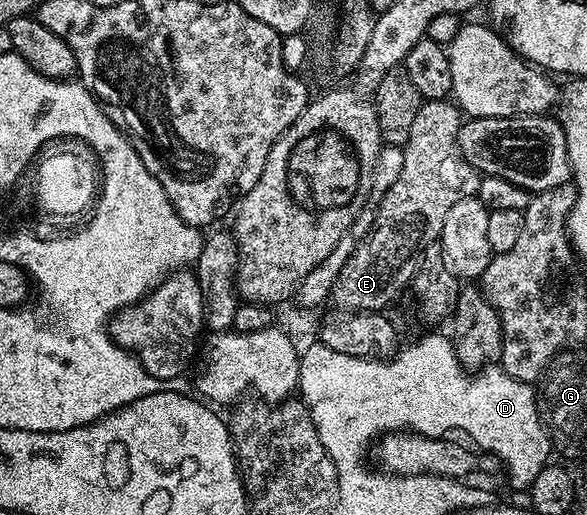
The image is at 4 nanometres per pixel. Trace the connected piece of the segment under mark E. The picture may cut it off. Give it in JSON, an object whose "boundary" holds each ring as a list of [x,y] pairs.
{"boundary":[[[449,99],[427,100],[422,103],[416,119],[412,122],[412,130],[408,130],[408,142],[402,148],[404,168],[400,170],[400,178],[392,182],[392,188],[388,190],[386,197],[375,207],[373,226],[370,227],[369,233],[358,241],[348,262],[344,262],[344,270],[340,270],[336,278],[332,293],[332,304],[338,307],[335,309],[346,314],[386,310],[413,281],[416,257],[419,253],[429,249],[433,245],[430,243],[433,240],[435,243],[441,237],[444,217],[448,215],[448,210],[452,210],[452,206],[456,206],[456,202],[460,202],[463,196],[478,195],[480,173],[476,169],[469,166],[450,168],[450,152],[452,156],[458,142],[458,131],[463,123],[463,113]]]}

